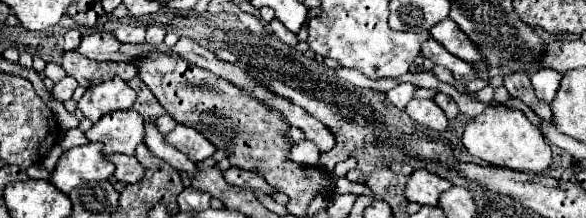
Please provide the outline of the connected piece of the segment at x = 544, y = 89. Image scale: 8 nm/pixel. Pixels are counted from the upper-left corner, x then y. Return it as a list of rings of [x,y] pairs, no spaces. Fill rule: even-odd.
[[[540,69],[532,75],[532,87],[538,99],[542,99],[544,103],[552,103],[552,99],[556,97],[556,91],[560,89],[560,79],[562,75],[558,71],[552,69]]]

